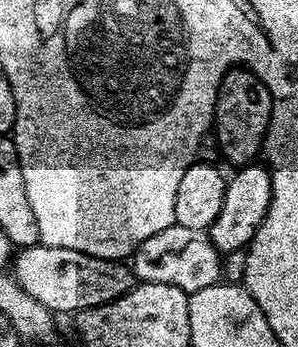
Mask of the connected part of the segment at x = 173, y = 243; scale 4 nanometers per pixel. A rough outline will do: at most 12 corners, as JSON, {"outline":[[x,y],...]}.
{"outline":[[176,224],[129,258],[136,282],[218,286],[208,230]]}

